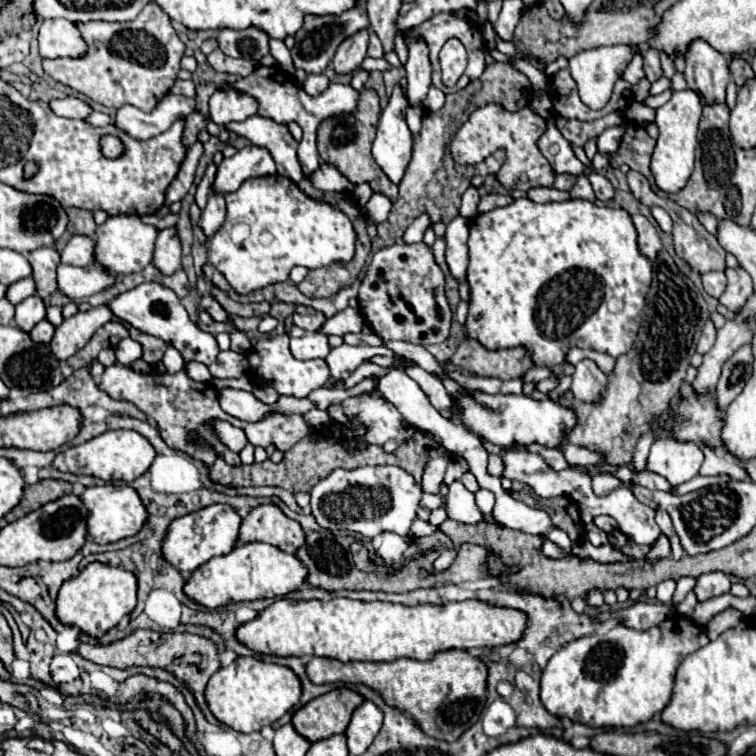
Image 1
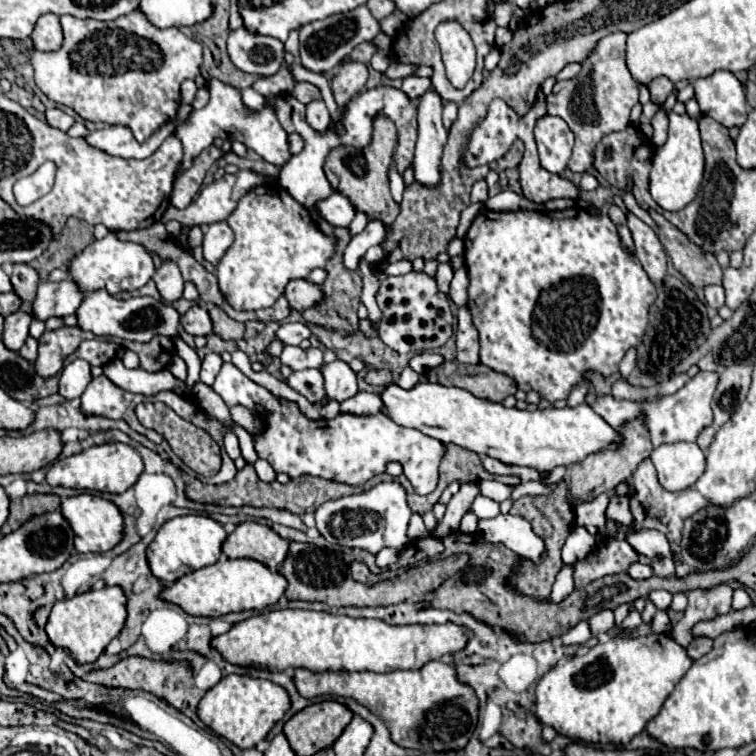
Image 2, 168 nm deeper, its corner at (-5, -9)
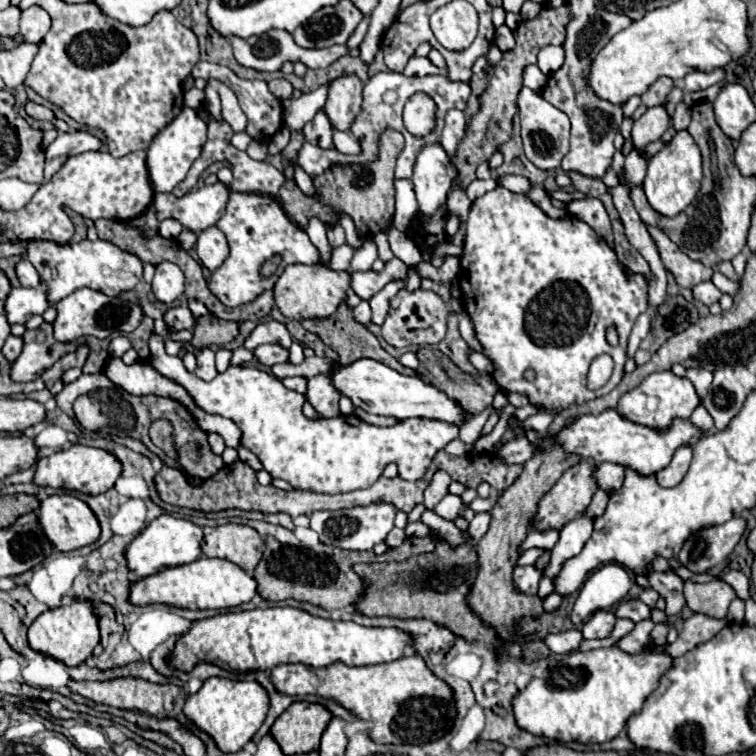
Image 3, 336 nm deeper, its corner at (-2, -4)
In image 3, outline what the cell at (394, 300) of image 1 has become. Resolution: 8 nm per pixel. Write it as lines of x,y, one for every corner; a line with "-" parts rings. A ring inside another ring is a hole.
400,289
400,293
392,299
388,317
382,325
382,337
386,343
394,347
408,347
408,345
436,345
446,335
446,319
448,319
448,307
442,301
440,295
434,291
414,291
408,293
406,289

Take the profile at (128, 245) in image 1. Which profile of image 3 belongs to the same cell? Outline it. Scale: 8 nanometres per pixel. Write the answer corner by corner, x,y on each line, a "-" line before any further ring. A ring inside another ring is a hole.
84,239
80,243
64,245
52,241
30,241
26,247
26,255
28,261
36,267
40,281
46,283
46,295
50,305
56,305
62,297
82,287
102,291
108,297
118,297
120,293
134,289
142,281
142,261
136,255
126,253
102,239

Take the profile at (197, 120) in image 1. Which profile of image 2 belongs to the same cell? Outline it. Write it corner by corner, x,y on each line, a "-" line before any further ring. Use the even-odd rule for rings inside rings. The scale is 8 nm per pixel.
209,80
209,94
211,94
209,104
201,110
193,110
191,118
187,120
187,126
179,126
179,130
175,130
175,136
183,142
183,170
191,166
193,158
197,158
201,150
211,146
215,138
239,140
241,144
255,150
263,160
267,160
277,168
281,168
291,158
287,132
281,128
279,120
275,118
275,114
269,110
267,104
265,104
265,110
261,112
247,112
241,104
239,90
219,80

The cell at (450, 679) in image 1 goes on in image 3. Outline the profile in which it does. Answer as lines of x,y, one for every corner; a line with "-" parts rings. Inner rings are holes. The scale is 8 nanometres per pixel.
410,655
400,657
390,663
378,663
378,665
366,665
366,667
348,667
344,663
334,663
320,669
310,669
308,665
278,665
272,669
270,679
278,693
282,695
320,695
324,699
332,699
344,709
348,709
352,715
356,715
362,721
370,721
370,739
374,743
412,743
420,745
426,741
436,741
442,735
446,735
456,719
456,707
452,699
450,687
428,673
428,667
424,665
422,657

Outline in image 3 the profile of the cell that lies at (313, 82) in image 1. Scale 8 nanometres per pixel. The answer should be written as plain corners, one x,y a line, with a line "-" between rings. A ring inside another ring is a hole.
318,111
316,117
310,123
306,123
302,133
308,143
318,145
322,149
334,149
332,125
328,125
328,117
324,117
324,111

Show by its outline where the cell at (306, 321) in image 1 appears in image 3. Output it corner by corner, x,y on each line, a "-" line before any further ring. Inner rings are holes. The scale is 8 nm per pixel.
266,321
266,323
260,323
260,325
254,327
254,331
246,337
242,347
252,351
252,349
256,349
262,343
276,343
276,345
288,349
292,345
292,337
290,337
288,329
282,323

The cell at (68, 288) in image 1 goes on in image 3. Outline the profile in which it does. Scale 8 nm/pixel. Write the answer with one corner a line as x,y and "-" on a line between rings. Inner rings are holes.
16,287
8,293
4,301
4,315
10,325
20,323
24,325
34,313
42,315
48,307
46,293
42,289
26,289
26,287

